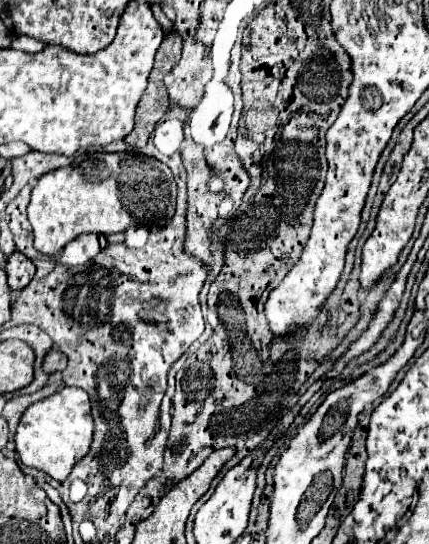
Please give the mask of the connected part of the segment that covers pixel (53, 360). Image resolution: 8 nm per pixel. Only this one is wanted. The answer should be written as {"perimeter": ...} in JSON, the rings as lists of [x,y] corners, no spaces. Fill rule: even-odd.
{"perimeter":[[[51,349],[43,359],[43,371],[47,375],[51,375],[55,371],[63,371],[65,365],[67,365],[67,357],[59,349]]]}

